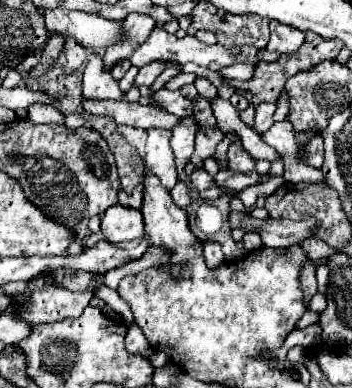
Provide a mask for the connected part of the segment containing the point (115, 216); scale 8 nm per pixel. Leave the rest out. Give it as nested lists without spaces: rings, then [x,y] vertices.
[[[120,203],[112,205],[102,217],[102,235],[110,243],[134,241],[144,237],[142,213],[138,209],[124,207]]]

